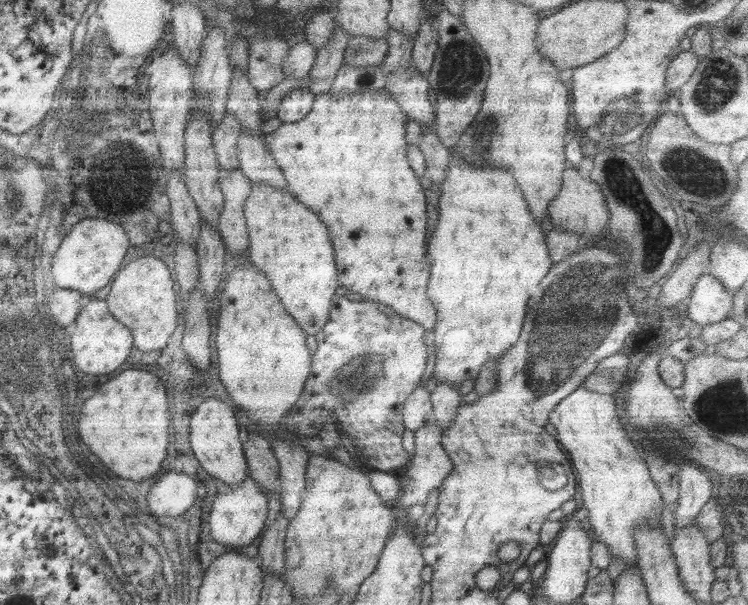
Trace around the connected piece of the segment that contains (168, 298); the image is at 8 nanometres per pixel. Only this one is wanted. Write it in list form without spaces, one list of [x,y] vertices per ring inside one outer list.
[[[139,254],[129,264],[119,268],[105,296],[113,318],[133,334],[133,346],[141,352],[161,350],[175,330],[184,330],[184,316],[179,291],[175,290],[172,272],[152,254]]]

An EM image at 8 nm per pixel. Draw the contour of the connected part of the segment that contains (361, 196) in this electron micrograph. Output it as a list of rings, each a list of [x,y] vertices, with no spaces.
[[[384,89],[345,95],[343,93],[335,95],[333,92],[319,93],[319,95],[314,95],[312,106],[305,116],[294,123],[282,123],[277,130],[264,136],[263,144],[282,173],[286,182],[286,191],[289,195],[305,205],[307,209],[315,213],[325,223],[333,246],[333,260],[339,286],[342,286],[345,292],[355,292],[365,301],[381,303],[389,307],[397,315],[420,324],[424,330],[432,331],[435,324],[435,309],[426,295],[429,263],[425,246],[425,225],[427,221],[425,198],[423,198],[423,189],[421,189],[417,181],[418,178],[413,176],[413,172],[409,170],[409,166],[405,162],[405,150],[407,150],[407,143],[404,138],[406,122],[405,114],[401,112],[396,102],[393,101],[393,97]]]

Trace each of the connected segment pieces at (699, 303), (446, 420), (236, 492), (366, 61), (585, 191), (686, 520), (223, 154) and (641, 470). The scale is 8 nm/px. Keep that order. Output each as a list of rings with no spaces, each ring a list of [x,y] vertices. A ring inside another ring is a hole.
[[[701,274],[687,300],[687,318],[698,328],[721,322],[731,315],[731,295],[711,274]]]
[[[437,383],[429,397],[435,425],[441,430],[447,429],[453,422],[457,407],[462,402],[458,389],[447,383]]]
[[[249,476],[239,485],[220,485],[208,514],[208,531],[211,539],[229,550],[236,551],[238,546],[242,548],[256,536],[260,536],[267,514],[268,495],[261,491],[261,487]]]
[[[361,35],[347,38],[343,52],[343,63],[351,67],[379,66],[387,52],[385,37],[367,39]]]
[[[566,166],[561,174],[559,192],[547,205],[546,216],[549,217],[553,229],[577,233],[577,237],[585,235],[597,238],[597,234],[607,229],[609,221],[601,188],[588,177],[582,178],[576,168],[569,166]]]
[[[691,463],[678,465],[679,490],[676,500],[677,506],[673,514],[673,526],[677,529],[683,525],[689,525],[691,521],[695,520],[705,501],[709,500],[711,482],[708,474]]]
[[[225,115],[211,132],[212,147],[219,170],[237,170],[236,152],[241,126],[235,118]]]
[[[579,386],[558,404],[555,404],[555,407],[549,412],[548,422],[556,430],[553,438],[566,452],[571,463],[576,478],[578,506],[585,508],[587,512],[589,538],[595,542],[603,542],[611,553],[611,560],[625,561],[625,569],[638,571],[635,540],[633,540],[631,531],[637,523],[649,523],[649,521],[661,527],[663,502],[655,482],[649,476],[645,462],[640,457],[637,443],[627,437],[626,428],[619,422],[619,413],[615,409],[613,395],[591,392]]]

